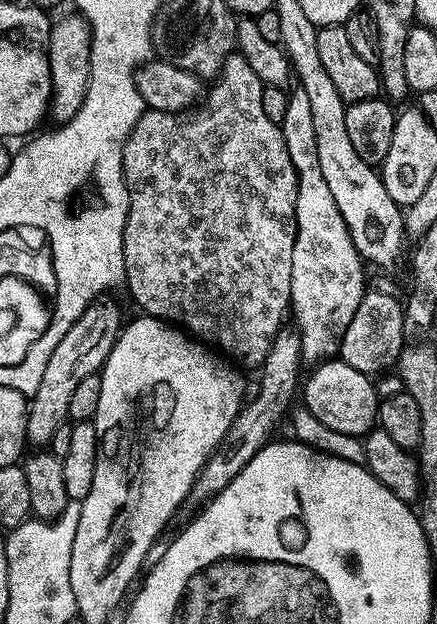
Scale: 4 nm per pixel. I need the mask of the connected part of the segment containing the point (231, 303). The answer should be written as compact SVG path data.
M239 53L229 55L227 61L221 67L220 75L212 80L211 86L213 86L213 88L211 88L210 91L208 88L203 102L192 113L178 113L172 115L166 111L146 110L145 114L141 115L139 121L133 126L133 131L129 134L128 141L125 142L123 157L121 158L121 172L125 175L125 188L129 194L129 212L127 213L125 232L123 233L123 257L125 258L124 286L126 288L129 287L130 297L142 307L140 310L144 312L144 314L151 315L154 319L163 319L166 323L171 323L178 328L184 329L188 334L192 335L194 339L208 345L210 348L216 349L222 356L228 357L234 364L240 365L242 368L245 366L257 369L264 363L267 353L273 344L273 338L276 337L278 331L282 330L284 323L281 322L287 319L287 312L291 307L289 301L291 297L291 253L295 249L295 237L297 236L297 221L295 219L297 174L295 173L295 165L291 165L291 153L287 153L287 145L283 141L283 133L281 132L280 126L271 122L271 120L267 118L267 113L263 113L263 84L261 79L255 77L255 69L251 69L251 65L247 65L247 61L244 57Z

